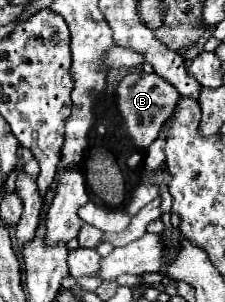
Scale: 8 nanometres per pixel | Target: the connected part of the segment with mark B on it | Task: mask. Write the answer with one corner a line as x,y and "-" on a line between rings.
132,71
120,81
118,109
124,119
128,137
138,149
148,149
152,145
152,141
158,137
158,131
162,129
166,119
174,113
174,103
178,103
178,99
180,99
178,91
156,73
146,75
142,71

